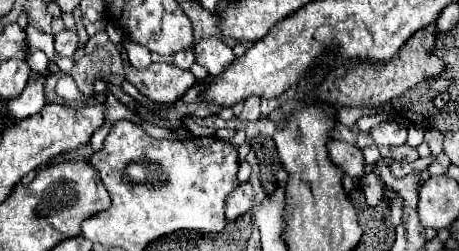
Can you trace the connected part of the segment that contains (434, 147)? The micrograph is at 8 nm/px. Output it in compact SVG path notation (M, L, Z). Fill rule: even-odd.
M425 130L425 142L431 148L431 154L443 152L443 134L439 130Z

